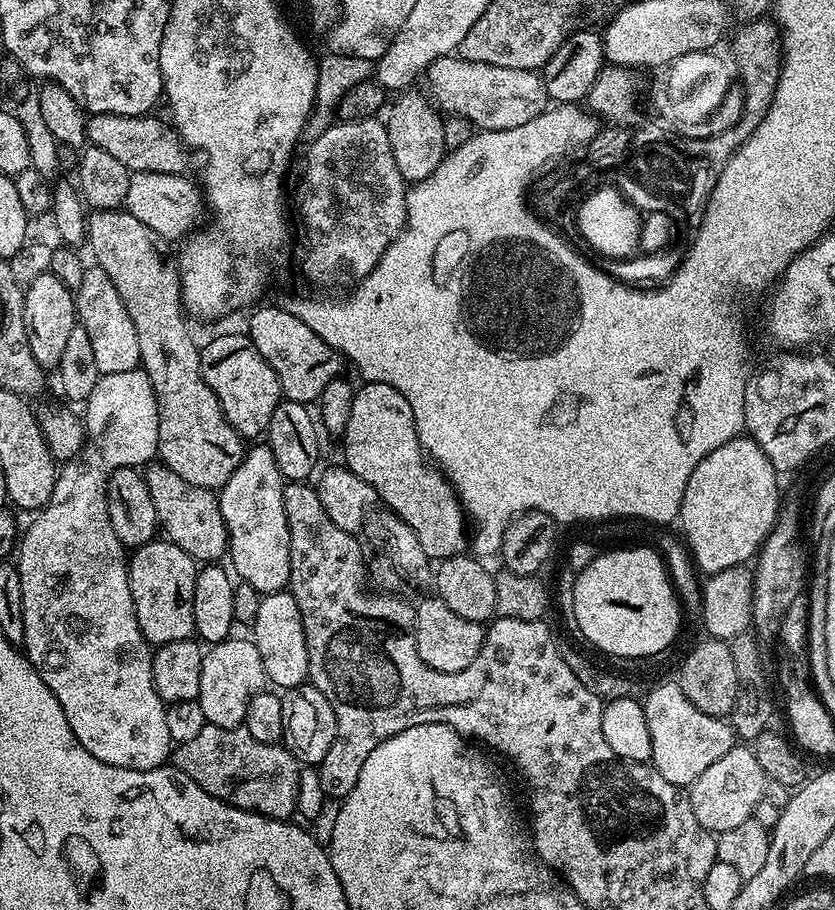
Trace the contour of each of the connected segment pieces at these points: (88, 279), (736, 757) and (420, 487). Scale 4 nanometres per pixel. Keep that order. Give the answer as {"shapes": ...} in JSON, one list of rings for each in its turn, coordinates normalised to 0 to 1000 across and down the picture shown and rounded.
{"shapes":[[[[114,292],[102,293],[97,313],[89,318],[89,324],[91,351],[95,359],[108,367],[120,412],[146,411],[164,403],[168,400],[165,367],[160,363],[160,354],[156,354],[156,345],[151,345],[151,336],[146,336],[146,327],[141,327],[141,319],[137,319],[137,310],[132,310],[132,301]]],[[[879,820],[869,824],[860,837],[846,842],[846,846],[836,851],[822,874],[831,890],[831,899],[836,899],[836,903],[841,903],[848,914],[861,916],[879,912],[879,908],[889,908],[889,903],[901,900],[903,886],[908,886],[908,881],[915,878],[914,866],[919,857],[913,842],[908,842],[904,825],[896,820]]],[[[436,420],[430,424],[432,426],[425,427],[419,464],[414,464],[410,480],[411,509],[450,540],[459,557],[477,565],[477,569],[501,587],[501,596],[505,596],[505,604],[510,604],[514,613],[526,618],[552,610],[563,598],[562,581],[556,581],[556,556],[537,524],[510,504],[496,468],[496,451],[491,451],[491,442],[466,422]]]]}

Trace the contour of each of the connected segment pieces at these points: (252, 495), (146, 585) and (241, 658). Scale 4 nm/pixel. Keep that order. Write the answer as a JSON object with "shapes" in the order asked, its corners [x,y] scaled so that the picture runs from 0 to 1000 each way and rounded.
{"shapes":[[[[307,486],[293,496],[285,516],[280,516],[261,541],[266,569],[273,579],[277,627],[313,653],[339,651],[346,645],[347,582],[340,555],[341,531],[320,487]]],[[[184,591],[157,608],[153,618],[156,653],[160,659],[165,688],[178,709],[223,703],[234,696],[228,663],[228,631],[234,630],[236,624],[236,616],[200,591]]],[[[274,701],[255,708],[244,716],[242,741],[237,748],[237,777],[248,795],[267,800],[285,800],[292,795],[292,786],[299,771],[317,755],[319,744],[314,732],[314,719],[301,701]]]]}

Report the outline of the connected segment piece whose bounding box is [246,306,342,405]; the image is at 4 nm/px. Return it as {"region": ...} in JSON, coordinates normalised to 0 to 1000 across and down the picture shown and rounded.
{"region":[[[339,337],[309,340],[297,356],[295,368],[309,389],[323,398],[328,411],[333,411],[335,430],[341,440],[372,445],[382,441],[388,425],[408,412],[407,388],[390,380],[390,376],[386,376],[386,371],[381,371],[381,367],[376,367],[366,354],[352,349],[352,345],[341,343]]]}

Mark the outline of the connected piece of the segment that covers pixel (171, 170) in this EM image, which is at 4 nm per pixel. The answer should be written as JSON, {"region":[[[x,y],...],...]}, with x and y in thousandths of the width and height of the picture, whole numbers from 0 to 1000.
{"region":[[[110,125],[104,129],[102,141],[104,157],[117,165],[127,165],[151,182],[154,190],[183,189],[184,191],[220,191],[226,187],[226,164],[200,135],[186,132],[186,126],[143,127],[141,125]]]}

